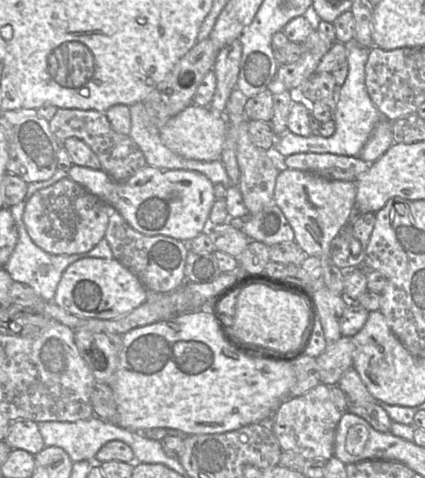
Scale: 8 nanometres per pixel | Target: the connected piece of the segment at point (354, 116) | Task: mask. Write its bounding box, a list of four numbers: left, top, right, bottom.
[274,43,383,157]

